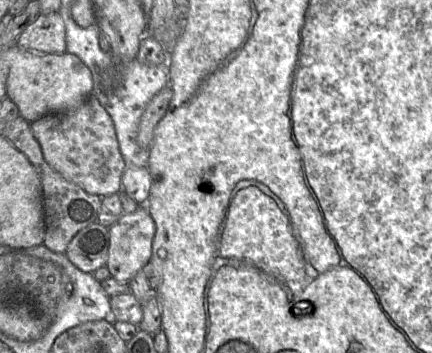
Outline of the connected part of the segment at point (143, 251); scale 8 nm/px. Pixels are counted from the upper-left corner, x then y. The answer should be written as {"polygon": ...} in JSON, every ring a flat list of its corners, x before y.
{"polygon":[[145,206,124,214,109,229,108,261,110,275,119,281,130,281,151,259,155,223]]}

